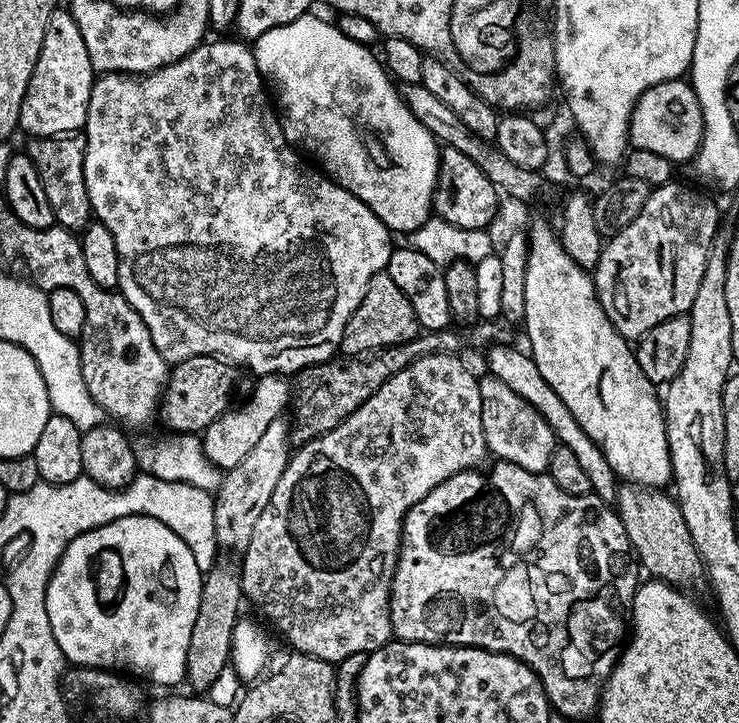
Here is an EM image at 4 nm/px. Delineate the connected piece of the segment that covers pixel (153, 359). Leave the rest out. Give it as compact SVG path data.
M85 279L83 283L84 288L79 289L79 294L85 304L88 337L85 338L84 344L82 340L80 348L82 378L101 413L108 415L109 412L113 421L124 426L129 424L132 428L138 427L139 424L148 424L155 412L157 415L162 404L162 393L166 383L166 361L152 343L152 335L144 325L143 318L128 305L126 298L120 295L119 291L103 288L89 279Z

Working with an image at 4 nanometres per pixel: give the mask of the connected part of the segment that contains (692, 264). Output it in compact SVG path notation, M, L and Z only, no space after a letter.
M673 182L671 184L661 184L653 187L651 194L642 206L641 212L632 221L621 228L611 237L612 241L605 243L600 250L600 261L594 269L594 279L596 281L596 291L600 297L601 304L609 310L615 308L633 308L636 312L645 312L648 316L656 316L652 318L667 318L669 316L683 316L691 308L694 302L694 294L698 294L702 290L700 284L704 280L704 271L708 268L708 247L712 244L712 239L716 236L716 208L703 196L703 191L695 192L692 188L687 188L684 184Z

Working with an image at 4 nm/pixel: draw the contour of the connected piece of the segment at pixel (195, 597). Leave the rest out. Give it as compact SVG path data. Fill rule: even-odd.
M127 516L118 518L106 526L98 526L89 532L83 532L74 542L66 546L60 556L52 577L48 580L46 594L46 614L50 614L50 630L54 630L54 638L62 650L65 661L69 665L81 668L99 668L101 670L121 670L137 672L156 684L184 684L188 675L186 652L190 650L190 634L194 634L194 618L198 618L198 602L200 601L200 586L202 573L198 562L194 562L194 554L170 526L158 522L149 516Z

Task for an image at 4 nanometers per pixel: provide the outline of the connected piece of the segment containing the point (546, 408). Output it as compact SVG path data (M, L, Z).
M496 346L493 348L496 348L492 352L493 374L514 395L521 396L544 419L541 421L552 431L553 437L563 447L574 450L574 458L578 458L578 463L582 465L583 472L590 477L592 492L601 496L603 500L615 501L618 487L618 477L615 470L610 466L610 462L606 462L602 450L588 437L586 430L582 430L582 426L578 426L574 414L570 414L570 410L566 410L566 402L562 402L562 398L558 398L558 394L554 394L550 382L546 382L546 378L542 378L542 374L538 374L538 366L532 360L531 355L527 351L515 352L512 346Z

